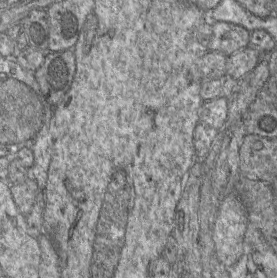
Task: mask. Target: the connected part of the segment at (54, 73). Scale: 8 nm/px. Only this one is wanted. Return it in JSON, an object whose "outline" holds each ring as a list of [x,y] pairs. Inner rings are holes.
{"outline":[[[72,49],[46,52],[44,62],[34,75],[42,94],[53,107],[69,90],[75,71],[76,60]]]}

